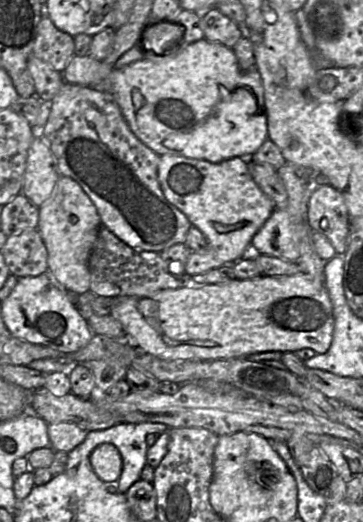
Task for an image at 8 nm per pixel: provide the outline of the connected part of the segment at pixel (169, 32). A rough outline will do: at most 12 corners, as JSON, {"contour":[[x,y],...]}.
{"contour":[[167,21],[142,33],[143,45],[163,56],[182,41],[183,26]]}

